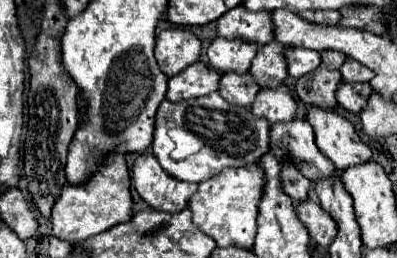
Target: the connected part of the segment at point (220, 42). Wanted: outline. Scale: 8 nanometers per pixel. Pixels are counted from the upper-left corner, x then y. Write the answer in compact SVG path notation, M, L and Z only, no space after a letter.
M214 39L208 47L208 59L210 65L220 73L246 73L252 65L252 59L256 57L258 47L254 43L246 43L240 39L228 41L228 39Z

